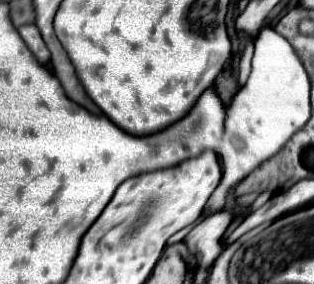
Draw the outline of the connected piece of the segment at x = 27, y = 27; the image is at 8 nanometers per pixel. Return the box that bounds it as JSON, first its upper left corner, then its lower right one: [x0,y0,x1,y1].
[18,24,50,64]

